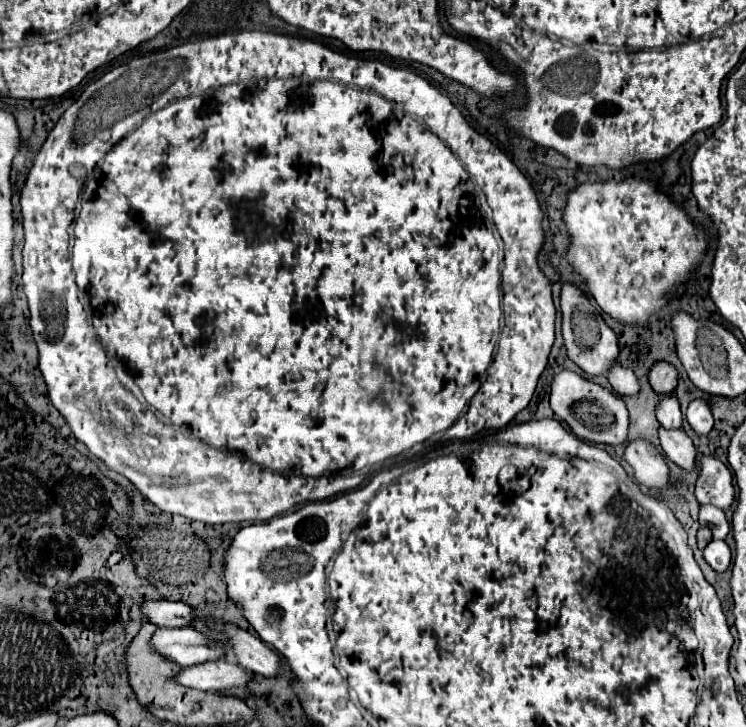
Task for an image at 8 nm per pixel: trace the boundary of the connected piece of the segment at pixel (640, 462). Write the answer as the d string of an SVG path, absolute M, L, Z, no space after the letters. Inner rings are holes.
M644 439L628 441L624 459L634 469L636 483L658 491L664 491L666 487L670 487L670 469L662 453L650 441L644 441Z

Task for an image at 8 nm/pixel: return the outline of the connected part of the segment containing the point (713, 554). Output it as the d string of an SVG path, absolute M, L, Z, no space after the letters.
M710 541L704 547L704 559L716 573L724 573L730 565L730 549L724 541Z

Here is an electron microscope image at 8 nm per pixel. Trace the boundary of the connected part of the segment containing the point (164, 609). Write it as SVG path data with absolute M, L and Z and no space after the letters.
M148 601L142 607L144 619L152 621L154 625L162 627L184 627L184 625L192 625L196 615L194 615L194 607L182 601Z

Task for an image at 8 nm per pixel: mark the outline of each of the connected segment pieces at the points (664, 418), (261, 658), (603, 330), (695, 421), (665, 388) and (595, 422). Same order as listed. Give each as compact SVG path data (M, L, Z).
M674 395L660 397L656 417L664 429L682 429L682 413Z
M224 623L216 625L226 629L234 655L242 667L252 669L254 673L260 673L264 677L276 677L280 673L282 661L266 643L262 643L258 637L250 635L248 631L236 629L234 625L224 625Z
M562 285L560 293L560 309L562 309L562 335L568 357L586 373L586 375L604 375L618 363L618 337L604 323L598 305L584 297L580 289L574 285Z
M694 399L688 409L686 409L686 419L690 423L690 427L694 429L694 433L698 435L710 435L712 427L714 427L714 419L710 413L710 407L704 399Z
M656 363L650 373L648 373L648 379L650 379L650 385L652 389L660 395L660 393L674 393L676 387L678 387L678 371L674 369L674 365L670 363Z
M562 371L554 377L552 383L552 395L550 395L550 407L552 411L570 427L570 431L586 439L590 443L602 443L602 445L626 445L628 441L628 411L624 401L614 395L612 391L584 379L578 373L572 371Z

